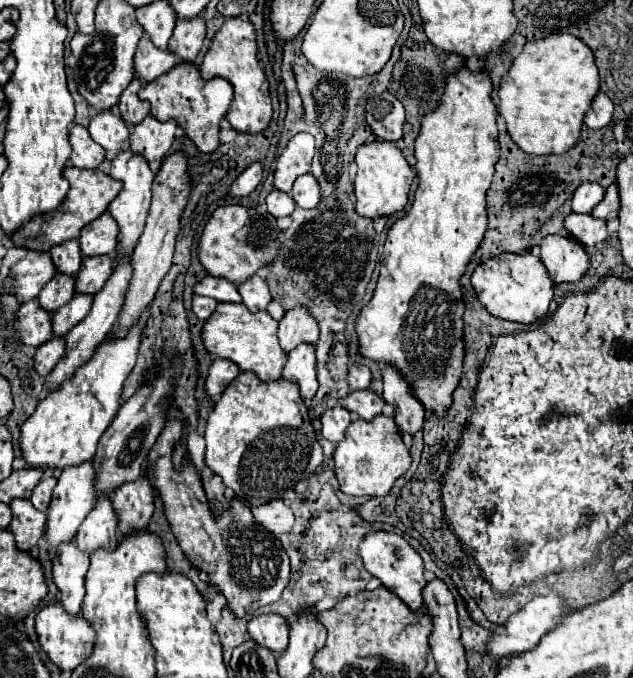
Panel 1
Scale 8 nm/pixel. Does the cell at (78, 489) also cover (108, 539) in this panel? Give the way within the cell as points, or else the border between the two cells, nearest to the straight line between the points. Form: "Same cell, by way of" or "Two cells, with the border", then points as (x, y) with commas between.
Two cells, with the border (74, 541), (78, 529), (81, 527), (82, 521), (84, 521), (86, 515), (89, 515), (89, 512), (92, 510), (92, 507), (94, 507), (98, 495)

